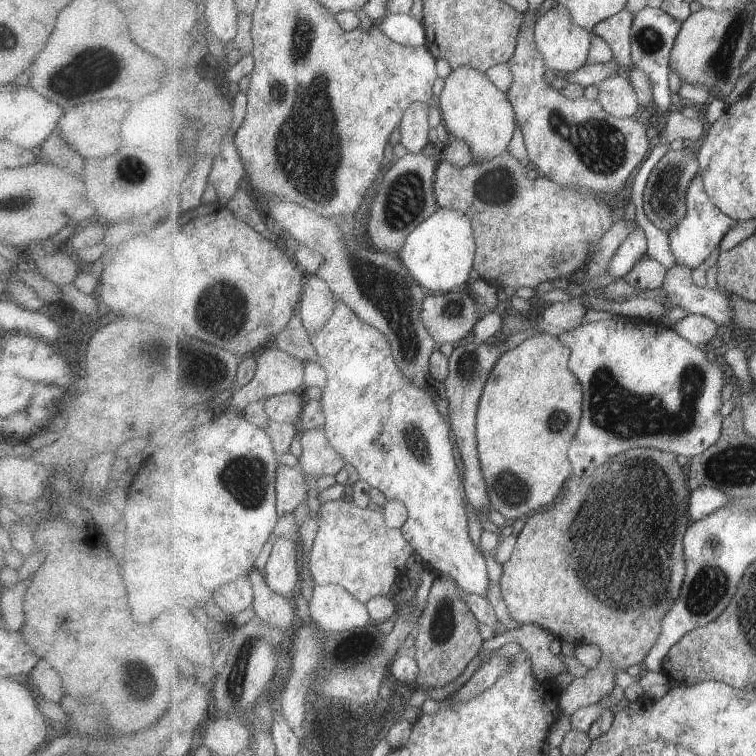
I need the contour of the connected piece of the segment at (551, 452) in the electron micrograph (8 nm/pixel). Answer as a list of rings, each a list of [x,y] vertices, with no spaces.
[[[538,329],[531,338],[500,356],[490,373],[484,373],[487,382],[475,413],[477,456],[481,458],[491,508],[511,522],[554,505],[572,476],[573,466],[569,450],[581,426],[584,390],[580,378],[569,370],[570,356],[571,349],[565,346],[559,337],[541,333]]]

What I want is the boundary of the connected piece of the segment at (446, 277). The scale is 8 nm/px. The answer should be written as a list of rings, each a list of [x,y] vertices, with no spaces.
[[[439,209],[415,228],[407,238],[405,248],[397,256],[409,268],[409,273],[429,293],[447,294],[467,286],[475,266],[477,240],[473,222],[463,210]]]

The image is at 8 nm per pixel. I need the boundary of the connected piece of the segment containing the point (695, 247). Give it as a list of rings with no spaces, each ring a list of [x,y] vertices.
[[[697,174],[693,178],[693,182],[689,184],[687,190],[687,214],[685,218],[679,222],[679,226],[675,226],[669,232],[671,250],[675,254],[677,265],[687,266],[693,270],[701,266],[705,260],[718,256],[719,243],[723,240],[723,236],[736,225],[728,214],[719,210],[713,204],[712,198],[709,198],[708,191],[705,188],[704,178],[701,174]]]

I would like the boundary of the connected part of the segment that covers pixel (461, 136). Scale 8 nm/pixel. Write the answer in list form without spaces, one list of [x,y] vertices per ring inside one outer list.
[[[461,66],[452,70],[435,102],[441,111],[442,123],[447,132],[455,139],[467,142],[477,162],[493,160],[509,148],[509,142],[515,136],[515,126],[518,125],[516,110],[508,93],[498,90],[485,72],[473,66]]]

